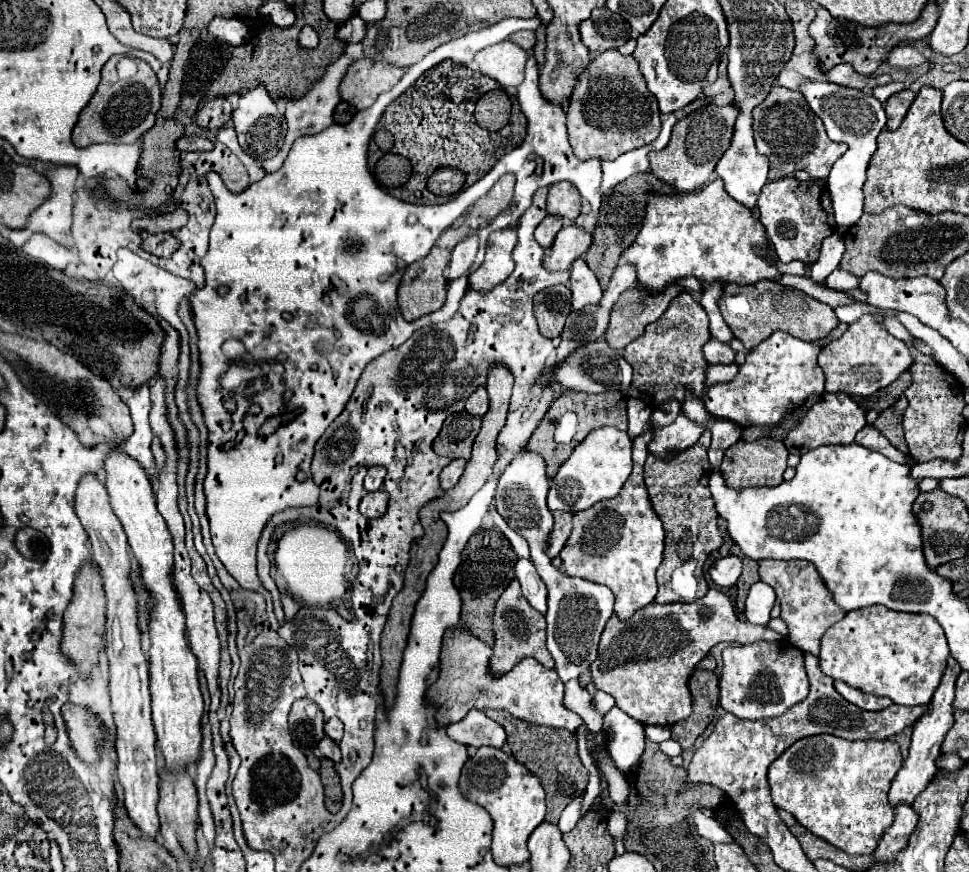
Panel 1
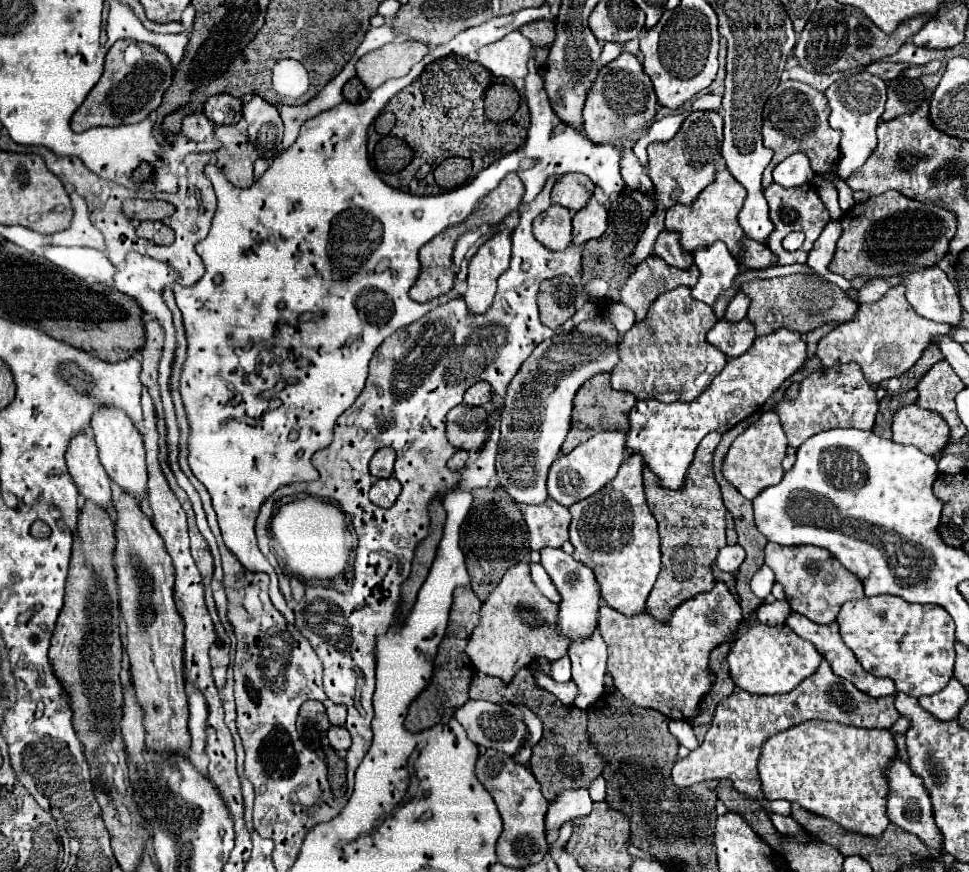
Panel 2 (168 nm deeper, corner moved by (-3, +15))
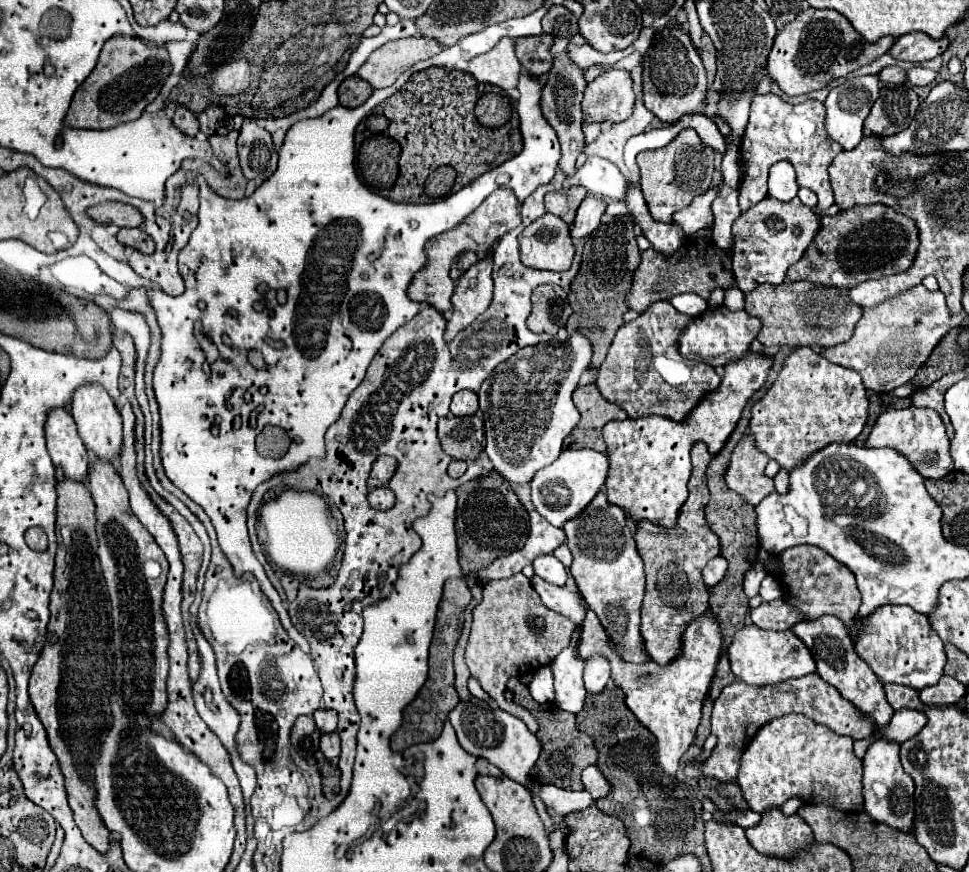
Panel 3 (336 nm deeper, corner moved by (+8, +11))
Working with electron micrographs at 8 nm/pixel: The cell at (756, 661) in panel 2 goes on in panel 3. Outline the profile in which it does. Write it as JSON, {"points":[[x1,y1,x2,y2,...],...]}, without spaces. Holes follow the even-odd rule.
{"points":[[754,624,739,629,733,637,733,643,727,649,731,661,731,671,737,681,747,685,775,685,787,679,797,679,815,671,815,661,805,647,805,643,791,631,763,631]]}

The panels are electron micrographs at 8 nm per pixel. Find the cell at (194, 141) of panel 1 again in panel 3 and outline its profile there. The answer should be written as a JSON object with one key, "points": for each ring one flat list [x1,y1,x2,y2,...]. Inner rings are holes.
{"points":[[177,107,177,109,175,109,173,125,175,125,177,129,181,129,181,133,185,133,185,135,189,135,189,137,195,137,195,135,199,133,197,115,191,113,187,107]]}

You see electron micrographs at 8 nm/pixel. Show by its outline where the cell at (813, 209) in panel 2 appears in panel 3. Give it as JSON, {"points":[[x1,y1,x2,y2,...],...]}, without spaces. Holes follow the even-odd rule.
{"points":[[765,197,753,209,741,213,733,223,733,275,737,287,747,293,761,283,779,285,785,281,787,269,797,263,805,249,813,243,819,229,819,219,807,205,795,197,791,201,779,201,775,197],[801,225,801,235,793,235,793,227]]}

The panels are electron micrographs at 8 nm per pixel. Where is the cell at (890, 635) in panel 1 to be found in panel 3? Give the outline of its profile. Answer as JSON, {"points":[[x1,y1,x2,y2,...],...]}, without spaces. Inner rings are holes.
{"points":[[881,605,865,621,853,619,847,625,855,653,871,667,883,683,905,685,911,689,925,689,937,685,943,677,945,651,943,641,929,625,927,615,909,609,907,605]]}

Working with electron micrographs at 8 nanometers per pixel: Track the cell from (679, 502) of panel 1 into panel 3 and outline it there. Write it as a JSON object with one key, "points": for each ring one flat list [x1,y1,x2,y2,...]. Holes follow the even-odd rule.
{"points":[[695,443,693,449,691,449,691,457,693,457,693,473,691,473,691,479,689,479,689,485,687,485,689,487,689,497,683,503,675,525,665,529,663,525,657,525,657,523,651,523,651,521,639,521,637,531,635,531,637,549,639,549,639,555,643,557,645,575,647,575,647,589,645,589,645,599,643,599,643,605,641,605,641,635,643,635,647,653,651,653,651,657,661,665,665,665,665,663,669,663,671,659,677,657,677,653,681,651,683,629,697,615,707,611,707,607,709,607,709,589,703,583,701,571,703,571,703,565,711,557,717,557,719,551,721,551,719,537,711,533,711,529,705,521,705,505,709,503,709,489,707,489,707,481,705,481,705,469,711,461,707,445,705,443]]}

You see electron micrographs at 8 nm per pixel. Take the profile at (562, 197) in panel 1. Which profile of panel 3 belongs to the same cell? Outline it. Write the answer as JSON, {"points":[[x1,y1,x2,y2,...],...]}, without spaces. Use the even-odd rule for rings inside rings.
{"points":[[569,187,569,189,547,193,545,209,547,209,547,213,561,217,565,223,573,223,575,211,581,205,581,201,585,199,585,195,587,195,585,187]]}

